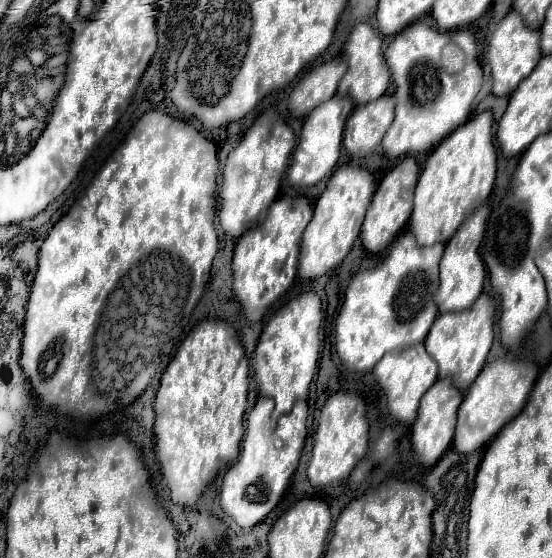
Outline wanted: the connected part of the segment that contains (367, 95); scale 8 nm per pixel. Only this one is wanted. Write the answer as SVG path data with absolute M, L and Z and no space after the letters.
M357 24L349 34L343 50L343 58L347 62L347 72L337 88L339 96L351 96L357 104L367 104L379 96L383 96L389 88L389 68L381 50L383 42L377 32L369 24Z

